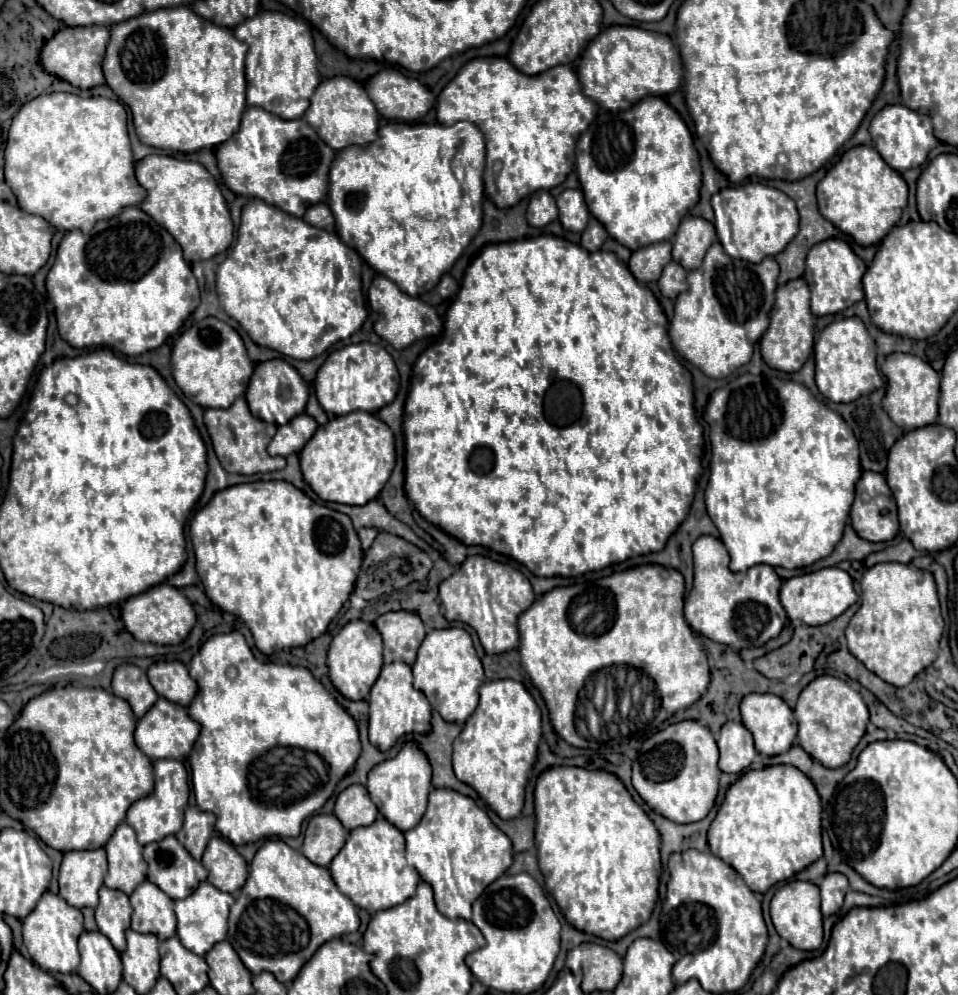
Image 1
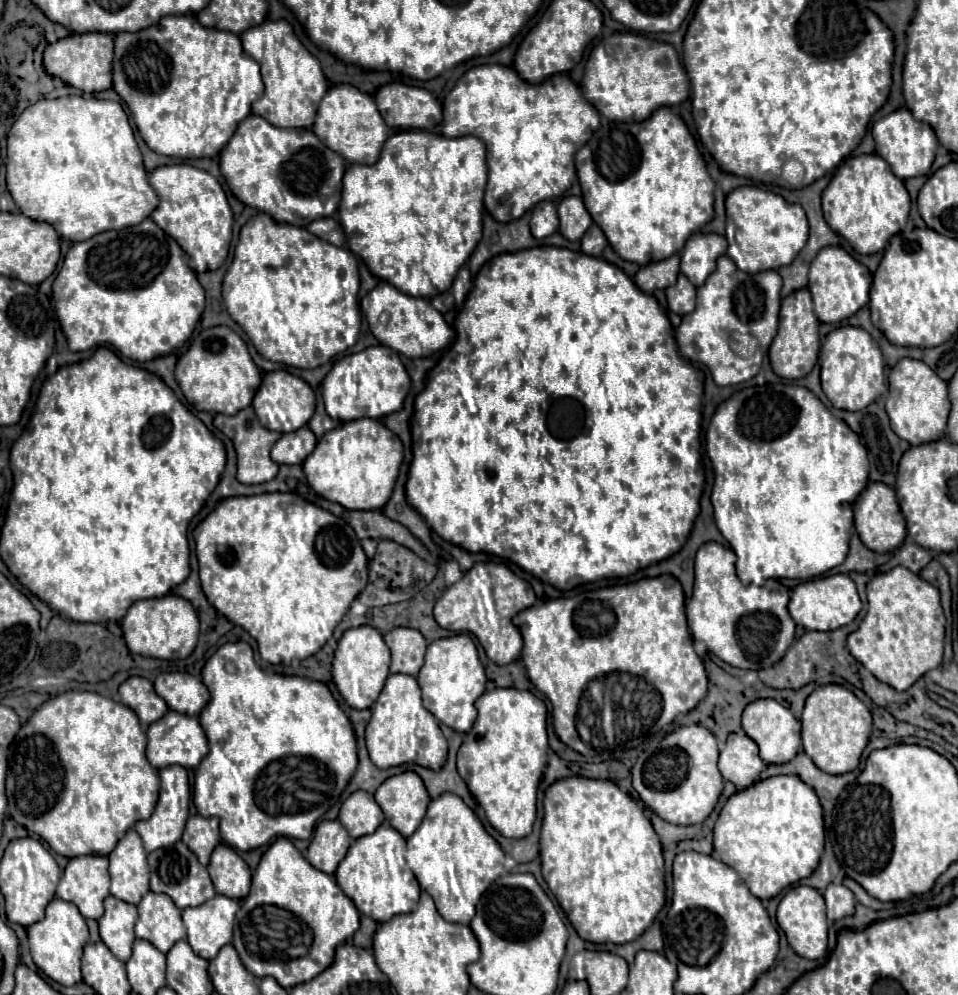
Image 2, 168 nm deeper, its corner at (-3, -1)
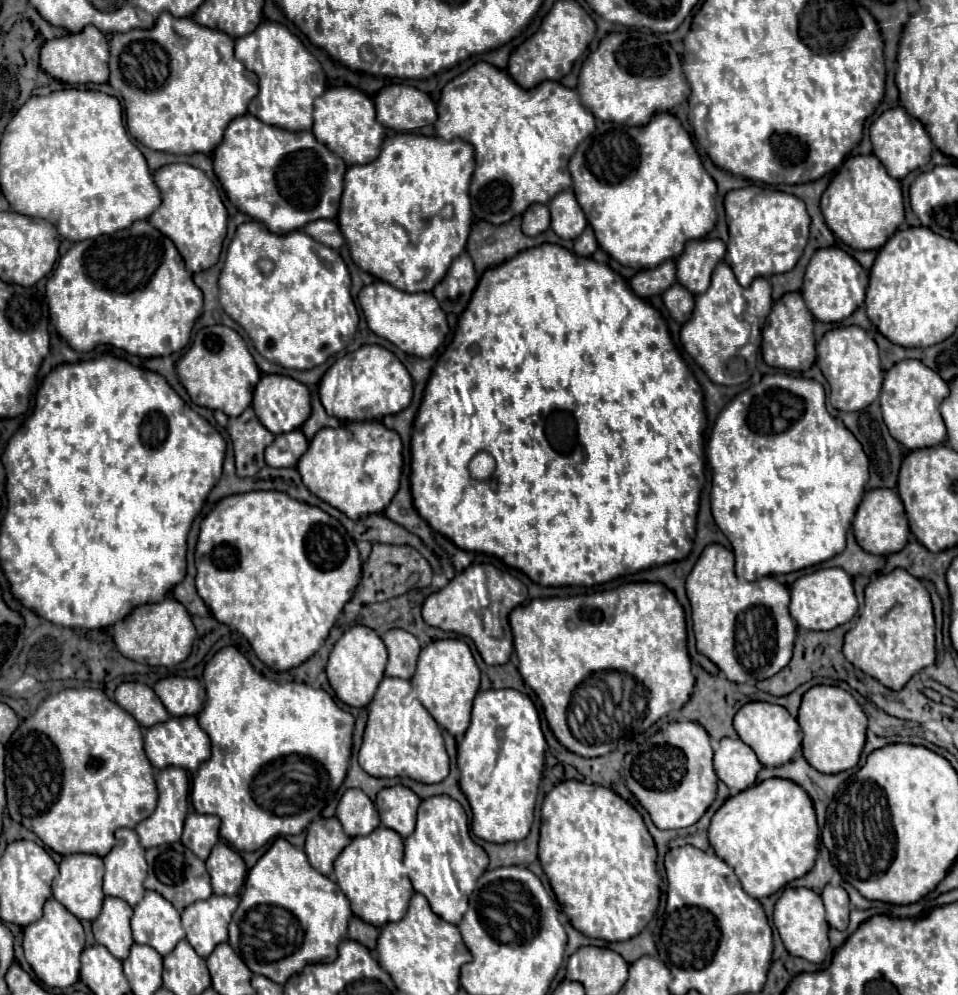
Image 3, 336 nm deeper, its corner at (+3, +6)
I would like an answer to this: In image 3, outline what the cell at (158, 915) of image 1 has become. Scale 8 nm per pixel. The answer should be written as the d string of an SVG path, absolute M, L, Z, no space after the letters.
M145 892L145 898L135 906L131 918L133 940L155 948L161 956L167 956L179 940L185 938L181 916L171 902L159 892Z

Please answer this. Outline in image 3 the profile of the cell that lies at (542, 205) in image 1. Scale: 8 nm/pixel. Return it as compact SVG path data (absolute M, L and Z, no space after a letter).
M533 204L523 214L523 234L525 236L537 236L549 228L549 210L543 204Z

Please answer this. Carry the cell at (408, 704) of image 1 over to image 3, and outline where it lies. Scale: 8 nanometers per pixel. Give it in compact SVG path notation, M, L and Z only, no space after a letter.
M385 676L369 704L369 720L359 750L361 768L373 778L407 776L421 784L437 784L449 774L449 756L439 724L413 698L413 688L407 680Z

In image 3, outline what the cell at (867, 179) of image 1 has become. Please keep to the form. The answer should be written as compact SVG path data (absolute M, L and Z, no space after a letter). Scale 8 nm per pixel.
M875 154L853 156L845 160L823 192L821 212L831 232L847 246L855 250L879 250L905 220L901 184L899 180L887 176L887 170Z

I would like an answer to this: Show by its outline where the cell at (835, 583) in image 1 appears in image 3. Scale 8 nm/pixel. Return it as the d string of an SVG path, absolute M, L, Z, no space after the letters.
M825 568L811 574L801 576L791 586L791 616L797 622L797 626L805 630L833 630L845 622L849 622L859 604L853 592L853 580L843 572L841 568Z

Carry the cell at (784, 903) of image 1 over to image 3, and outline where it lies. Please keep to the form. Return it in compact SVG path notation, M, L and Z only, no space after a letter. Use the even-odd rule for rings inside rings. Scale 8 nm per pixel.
M785 888L781 898L775 904L773 924L779 930L779 936L791 956L805 958L809 962L821 964L829 952L829 924L825 920L825 908L821 896L809 888ZM821 924L823 924L823 940L821 940Z

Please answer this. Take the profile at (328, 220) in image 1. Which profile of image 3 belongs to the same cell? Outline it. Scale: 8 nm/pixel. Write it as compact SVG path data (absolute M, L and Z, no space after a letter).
M335 220L311 222L303 228L303 232L307 232L313 240L319 240L321 244L327 244L329 248L335 248L335 250L339 250L345 244L345 238L339 232L339 226Z

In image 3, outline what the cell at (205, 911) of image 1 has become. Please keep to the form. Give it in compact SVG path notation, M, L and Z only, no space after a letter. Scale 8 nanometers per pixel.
M211 896L209 900L193 902L181 914L187 942L193 950L207 958L217 944L227 942L227 926L237 908L237 902L229 896Z

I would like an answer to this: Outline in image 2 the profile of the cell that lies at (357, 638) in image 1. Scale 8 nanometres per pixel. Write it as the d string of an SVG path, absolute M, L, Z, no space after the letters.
M363 625L347 629L339 639L333 657L333 681L341 697L355 709L369 709L381 693L381 687L385 685L385 679L389 675L389 659L389 647L385 645L383 635L375 627Z

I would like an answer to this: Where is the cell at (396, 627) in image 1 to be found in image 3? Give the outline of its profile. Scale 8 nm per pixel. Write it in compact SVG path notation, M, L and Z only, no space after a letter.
M389 630L383 636L383 644L389 652L389 662L387 662L385 674L393 676L393 678L409 680L415 674L417 656L421 650L417 638L405 630Z

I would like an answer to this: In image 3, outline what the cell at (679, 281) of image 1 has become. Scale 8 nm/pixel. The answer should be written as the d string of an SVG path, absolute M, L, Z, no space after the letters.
M673 284L665 294L663 294L663 302L671 314L671 318L679 324L685 324L691 318L693 306L695 306L695 298L693 294L683 288L681 284Z

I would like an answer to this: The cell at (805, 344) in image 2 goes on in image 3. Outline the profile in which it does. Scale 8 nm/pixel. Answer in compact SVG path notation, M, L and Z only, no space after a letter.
M789 292L773 304L773 310L763 328L761 344L763 360L773 368L783 368L791 372L805 372L815 362L815 334L813 334L813 316L807 310L799 292Z

